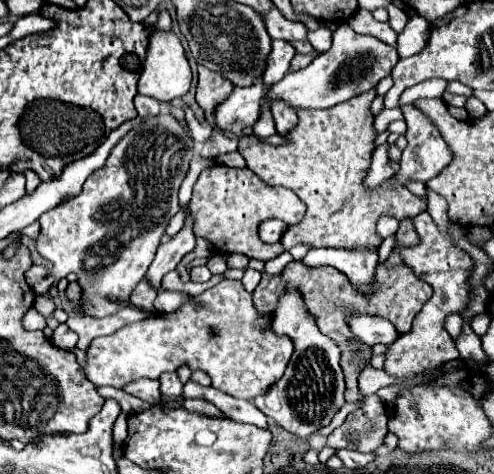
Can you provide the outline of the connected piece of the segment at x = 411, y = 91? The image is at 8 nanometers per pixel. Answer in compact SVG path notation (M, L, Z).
M428 80L428 82L420 82L412 88L408 88L402 96L400 96L400 106L404 104L412 104L412 100L418 98L442 98L446 90L446 82L444 80Z

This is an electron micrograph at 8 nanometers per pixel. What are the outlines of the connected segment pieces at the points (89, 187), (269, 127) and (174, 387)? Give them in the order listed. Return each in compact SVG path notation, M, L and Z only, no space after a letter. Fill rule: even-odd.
M158 114L148 120L144 120L140 126L136 126L130 134L126 134L120 144L114 146L112 154L108 156L108 162L92 172L88 180L84 182L82 194L64 202L64 206L56 206L56 210L50 210L40 216L40 236L36 240L38 252L48 258L56 268L64 266L62 260L78 260L76 264L68 266L74 268L78 276L78 286L82 288L80 302L76 304L76 310L82 316L90 318L104 318L110 314L116 314L118 310L126 308L130 304L130 294L136 288L136 284L144 278L148 266L152 264L152 258L156 256L156 250L160 246L160 238L170 222L170 218L178 212L178 188L188 172L188 164L194 156L194 144L192 138L186 134L186 130L178 124L178 120L170 114Z
M268 102L268 108L262 110L264 114L260 116L260 120L256 122L256 128L254 132L260 136L260 138L268 138L274 134L274 120L272 120L271 104Z
M162 374L158 380L160 380L162 396L180 396L182 394L184 384L178 380L176 374Z

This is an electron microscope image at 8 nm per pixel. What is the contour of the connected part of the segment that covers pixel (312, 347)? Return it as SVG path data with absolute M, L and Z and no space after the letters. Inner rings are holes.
M286 290L280 294L274 314L274 332L290 336L296 350L288 362L286 374L264 396L258 396L254 404L284 430L306 438L328 426L332 416L344 406L346 382L340 366L342 350L336 346L336 342L320 332L316 320L304 306L304 296L300 290Z

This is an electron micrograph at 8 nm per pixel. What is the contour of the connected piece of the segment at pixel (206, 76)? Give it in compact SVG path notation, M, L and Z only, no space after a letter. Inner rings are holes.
M198 66L198 88L196 88L196 102L206 112L206 120L212 122L212 110L218 102L222 102L230 92L232 84L222 76L204 66Z

